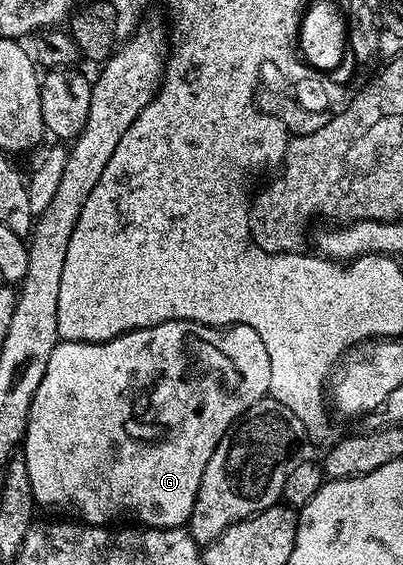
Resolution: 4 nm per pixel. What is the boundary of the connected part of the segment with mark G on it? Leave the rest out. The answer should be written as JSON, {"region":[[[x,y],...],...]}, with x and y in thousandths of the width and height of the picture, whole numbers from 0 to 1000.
{"region":[[[429,565],[412,568],[385,579],[337,579],[305,593],[285,593],[268,604],[256,607],[179,607],[171,604],[146,604],[139,618],[129,618],[129,632],[119,632],[119,653],[109,653],[109,667],[99,674],[99,681],[89,688],[89,696],[79,703],[79,717],[74,719],[74,736],[65,747],[65,775],[60,779],[60,811],[69,823],[69,851],[79,858],[79,873],[84,874],[84,888],[97,899],[127,897],[134,904],[156,904],[156,913],[191,915],[206,926],[226,929],[273,929],[280,919],[303,919],[310,912],[325,912],[325,920],[340,922],[357,933],[462,933],[471,922],[476,908],[476,894],[486,887],[486,873],[496,865],[496,851],[506,844],[506,830],[516,823],[516,816],[526,809],[526,802],[536,795],[536,788],[556,773],[556,766],[566,758],[591,745],[603,731],[625,717],[635,717],[645,708],[667,701],[667,674],[672,673],[672,641],[667,639],[665,623],[658,618],[655,604],[645,604],[645,589],[635,589],[635,582],[625,582],[615,575],[596,575],[583,579],[519,579],[504,572],[469,572],[454,565]]]}

